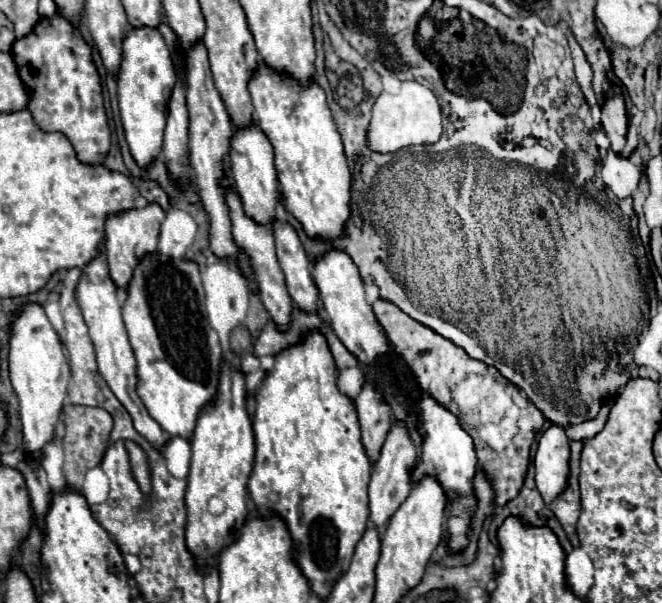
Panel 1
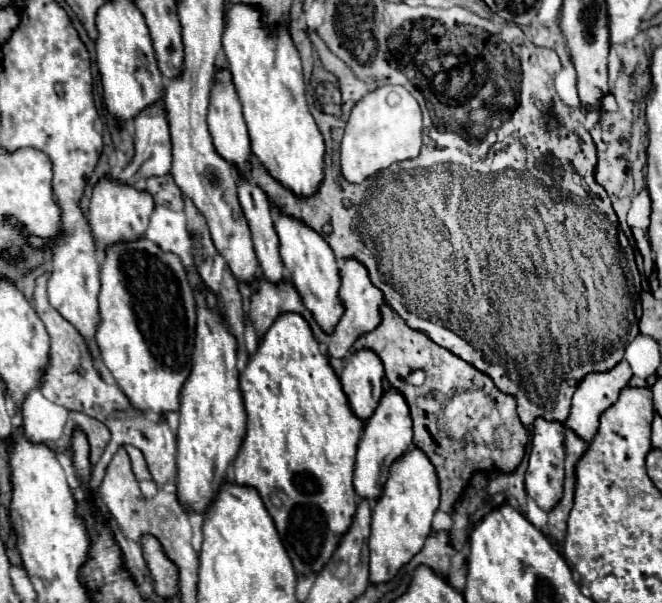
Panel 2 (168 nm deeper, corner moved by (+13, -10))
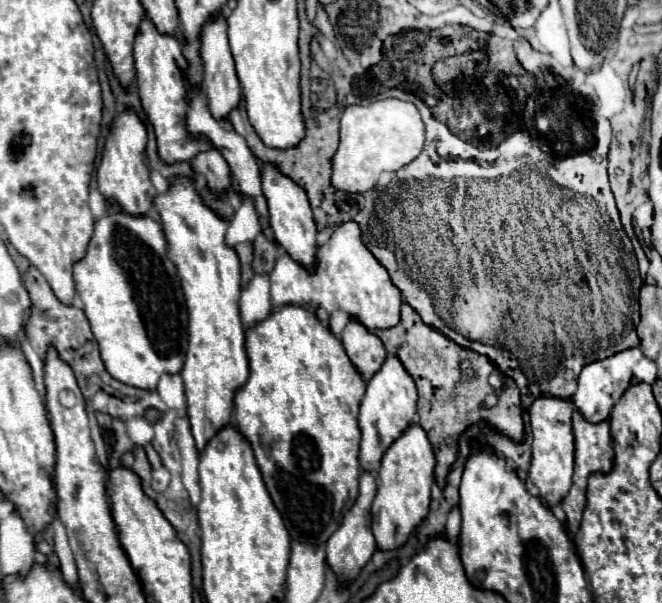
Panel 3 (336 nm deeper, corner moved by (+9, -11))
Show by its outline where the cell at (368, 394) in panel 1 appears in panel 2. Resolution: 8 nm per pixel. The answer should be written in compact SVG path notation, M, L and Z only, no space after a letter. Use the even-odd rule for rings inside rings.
M352 350L342 368L340 382L356 416L366 420L374 412L374 406L378 406L384 390L382 360L372 350Z

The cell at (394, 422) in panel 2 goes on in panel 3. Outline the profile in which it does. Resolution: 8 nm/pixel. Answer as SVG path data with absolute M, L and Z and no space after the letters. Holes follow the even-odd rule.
M388 355L380 371L368 381L358 421L362 429L360 467L362 471L378 471L386 447L390 447L390 443L394 443L394 439L416 421L416 385L396 357Z

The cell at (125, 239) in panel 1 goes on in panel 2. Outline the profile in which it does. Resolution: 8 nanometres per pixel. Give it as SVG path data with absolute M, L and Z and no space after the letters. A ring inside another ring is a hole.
M104 176L94 184L88 206L88 222L92 226L92 234L98 246L102 248L106 246L106 242L118 242L118 238L126 238L126 242L130 242L130 238L142 238L146 234L146 226L152 210L154 210L154 200L148 192L136 190L130 184Z

